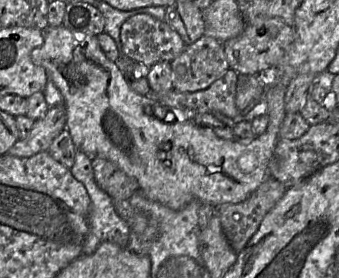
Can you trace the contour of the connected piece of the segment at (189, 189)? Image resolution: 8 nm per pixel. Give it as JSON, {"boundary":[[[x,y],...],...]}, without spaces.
{"boundary":[[[62,25],[48,27],[44,30],[42,46],[32,51],[31,57],[45,69],[48,79],[52,80],[61,93],[67,111],[66,128],[78,151],[113,162],[138,182],[138,191],[148,199],[173,210],[179,210],[193,200],[218,208],[224,204],[244,201],[269,177],[269,163],[280,140],[280,126],[287,114],[287,81],[277,81],[266,89],[265,100],[269,116],[266,131],[248,143],[241,143],[239,140],[219,138],[212,130],[187,119],[179,110],[133,91],[125,75],[105,56],[97,36],[74,34]]]}

